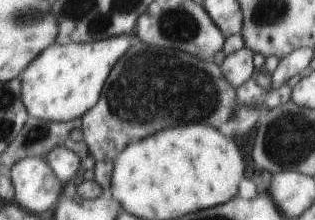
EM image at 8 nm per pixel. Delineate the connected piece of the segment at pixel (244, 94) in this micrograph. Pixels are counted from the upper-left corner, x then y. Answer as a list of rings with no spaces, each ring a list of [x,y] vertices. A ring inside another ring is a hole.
[[[247,79],[236,88],[237,105],[258,105],[270,109],[289,101],[291,89],[287,84],[272,91],[262,89],[254,79]]]

